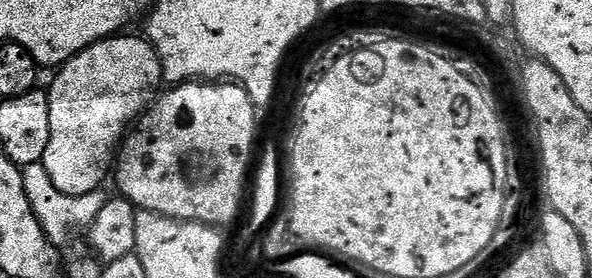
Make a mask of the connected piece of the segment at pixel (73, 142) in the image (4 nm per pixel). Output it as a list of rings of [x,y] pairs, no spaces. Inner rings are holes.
[[[124,37],[104,38],[75,54],[59,67],[60,75],[47,91],[50,144],[43,164],[58,192],[82,196],[103,187],[126,131],[148,109],[164,82],[160,57],[147,37]]]

